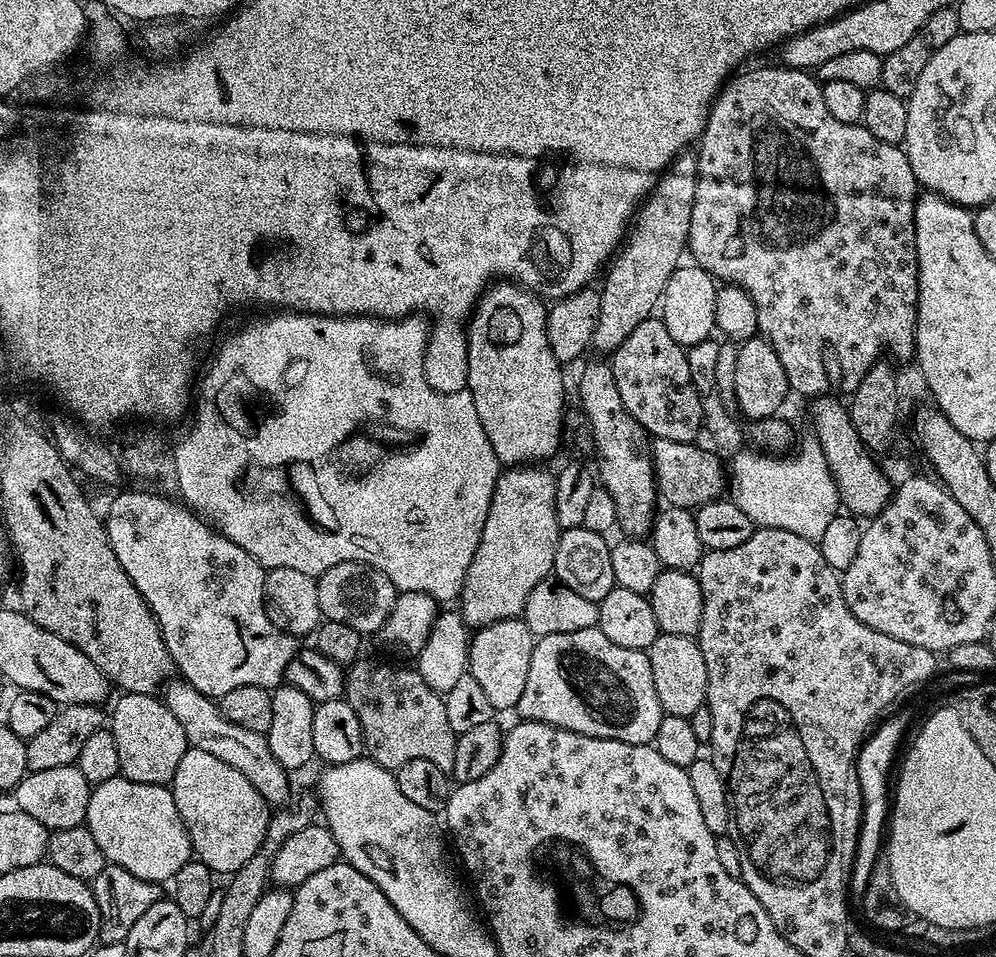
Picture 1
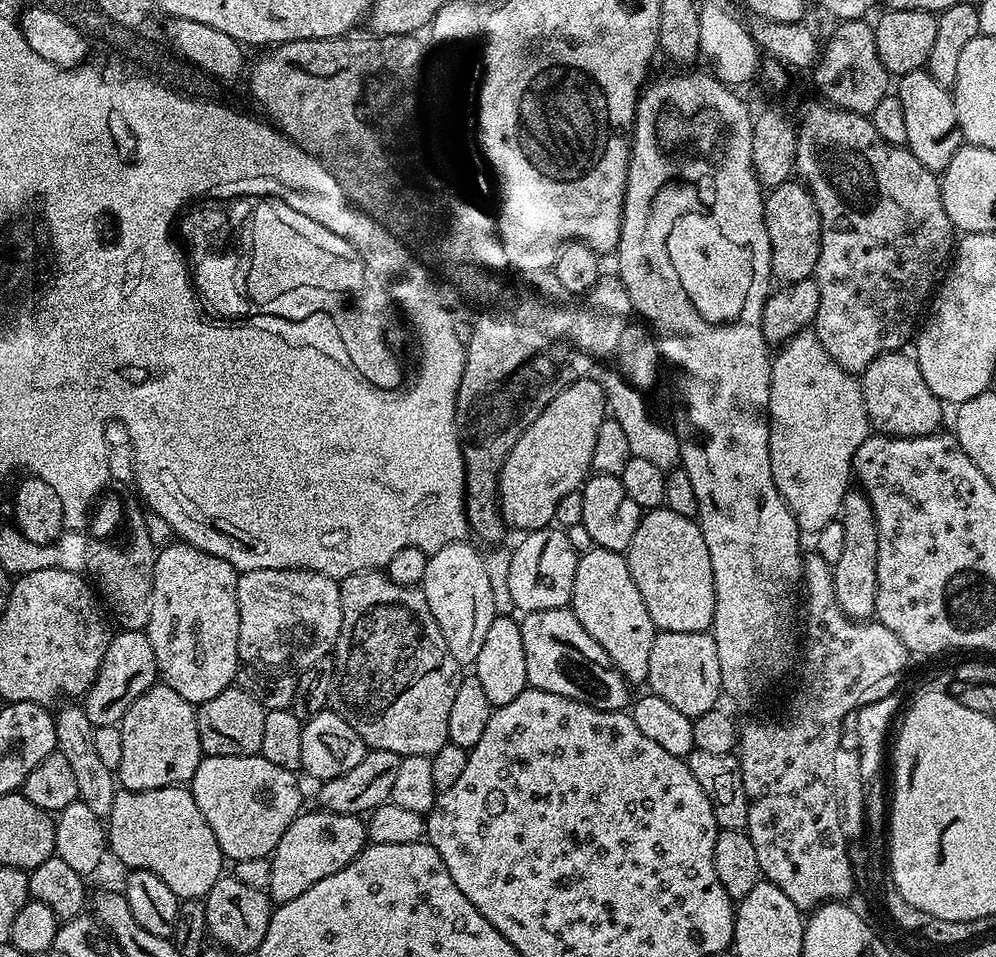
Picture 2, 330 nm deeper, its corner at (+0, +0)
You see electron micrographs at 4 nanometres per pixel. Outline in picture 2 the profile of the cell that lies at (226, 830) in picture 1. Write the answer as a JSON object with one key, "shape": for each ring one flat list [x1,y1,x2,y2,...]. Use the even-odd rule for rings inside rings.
{"shape":[[262,755,204,756,190,781,190,791,202,818,210,822,220,853,229,861,271,857,286,826,302,811,297,773,274,766]]}

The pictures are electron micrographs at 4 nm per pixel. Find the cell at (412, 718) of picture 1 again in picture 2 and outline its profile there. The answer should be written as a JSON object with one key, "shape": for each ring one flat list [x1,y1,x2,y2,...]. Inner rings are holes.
{"shape":[[373,570,371,572,355,572,353,576,347,576,344,580,339,581,340,601,342,602,342,626,338,634,338,642,334,649,334,661,336,660,336,672,334,671,334,711,338,713,346,722,350,722,350,726,354,726,354,730,365,742,369,749,381,748,382,750,390,750,399,756,433,756,442,745,449,743,448,739,448,723,450,722,450,705,454,702,454,694,458,694,458,686,462,679,462,666,458,662,458,658,454,658,454,654,450,654,450,646,446,646,446,638,442,638,442,630,438,630,438,622,434,622,434,614,430,612,430,602,426,602,426,594,416,586,407,584,399,584,394,582,383,571]]}

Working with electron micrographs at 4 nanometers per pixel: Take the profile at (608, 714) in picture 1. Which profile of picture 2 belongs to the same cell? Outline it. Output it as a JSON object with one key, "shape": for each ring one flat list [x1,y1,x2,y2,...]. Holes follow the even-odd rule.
{"shape":[[571,607,554,610,534,610,523,613,519,621,522,630,522,650,526,650,526,674,531,687,546,690,550,694,562,694,575,700,584,696,584,688,592,692,596,708,607,712,619,712,630,704,630,685,615,666,608,668,612,659,604,660,606,650,586,634,586,626,578,622]]}

